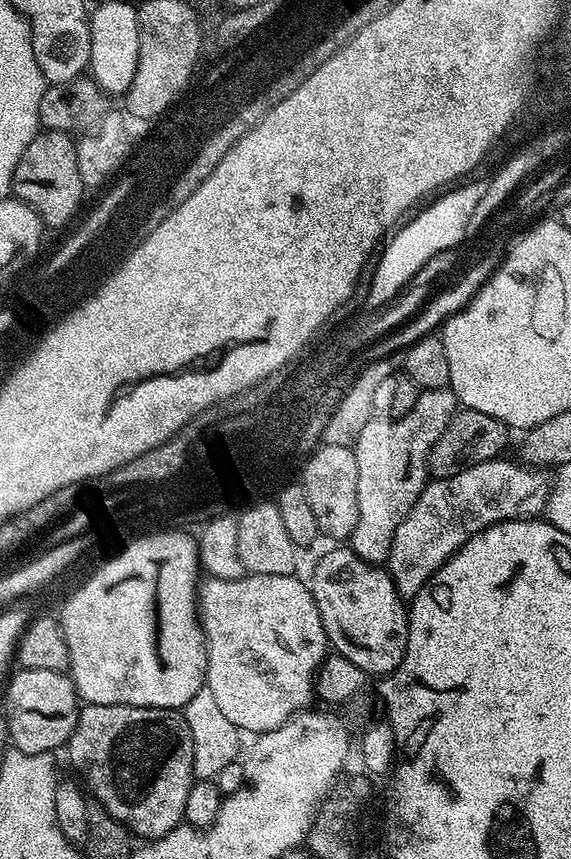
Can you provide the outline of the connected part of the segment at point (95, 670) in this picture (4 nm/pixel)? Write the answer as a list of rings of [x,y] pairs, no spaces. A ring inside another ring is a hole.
[[[176,535],[157,536],[155,539],[151,540],[141,540],[138,544],[132,545],[132,548],[128,548],[128,551],[124,551],[124,554],[120,556],[120,559],[113,560],[112,564],[108,564],[103,572],[100,572],[100,574],[88,584],[88,587],[84,588],[83,592],[80,592],[80,594],[76,596],[75,600],[72,600],[72,603],[68,605],[67,610],[59,615],[58,619],[60,621],[60,629],[62,629],[64,637],[66,638],[66,646],[70,650],[70,662],[68,663],[70,679],[72,683],[76,685],[77,697],[79,697],[84,704],[125,704],[126,706],[138,706],[139,708],[170,708],[173,710],[180,710],[183,709],[186,702],[190,702],[190,698],[194,698],[194,694],[198,694],[200,688],[205,687],[206,677],[208,675],[208,641],[204,634],[204,627],[200,624],[200,613],[198,611],[198,581],[201,579],[201,576],[202,569],[200,566],[199,551],[192,549],[192,544],[190,544],[188,540],[185,540],[183,536]]]

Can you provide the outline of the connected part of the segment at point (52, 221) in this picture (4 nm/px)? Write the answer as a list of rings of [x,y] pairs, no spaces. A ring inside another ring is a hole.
[[[37,132],[30,146],[26,146],[22,158],[18,158],[10,192],[15,199],[33,208],[49,229],[70,223],[72,215],[80,208],[80,199],[86,195],[84,183],[78,174],[76,140],[67,132]]]

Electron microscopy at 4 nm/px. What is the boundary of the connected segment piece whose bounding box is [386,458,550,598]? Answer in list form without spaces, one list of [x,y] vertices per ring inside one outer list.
[[[519,459],[487,460],[450,478],[429,479],[418,502],[394,530],[386,561],[398,594],[411,598],[474,534],[503,520],[527,520],[541,515],[548,507],[550,476]]]

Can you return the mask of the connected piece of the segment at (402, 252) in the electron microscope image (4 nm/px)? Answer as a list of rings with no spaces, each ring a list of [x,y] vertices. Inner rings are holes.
[[[483,178],[477,184],[461,183],[459,186],[449,187],[447,191],[440,194],[445,194],[445,196],[437,195],[435,197],[437,200],[434,205],[425,203],[415,213],[416,217],[413,215],[411,219],[401,223],[395,229],[391,238],[383,245],[383,248],[385,247],[384,253],[382,253],[383,248],[379,253],[379,256],[381,255],[380,261],[377,262],[376,269],[372,272],[372,281],[368,284],[368,304],[370,307],[380,310],[389,302],[395,301],[401,295],[402,289],[411,283],[412,276],[422,270],[436,254],[455,249],[465,239],[468,235],[467,226],[471,222],[471,215],[474,214],[474,210],[477,210],[478,204],[483,200],[488,183],[489,181]]]

